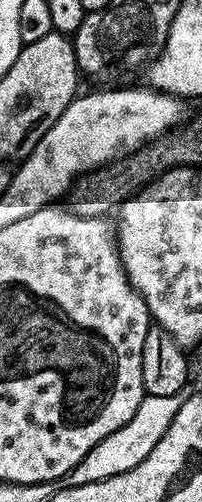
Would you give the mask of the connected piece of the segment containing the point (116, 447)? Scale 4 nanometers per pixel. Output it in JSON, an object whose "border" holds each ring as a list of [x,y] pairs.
{"border":[[[173,393],[169,397],[144,395],[141,405],[137,405],[137,413],[133,413],[133,417],[129,417],[129,421],[121,425],[121,429],[97,441],[97,445],[93,445],[93,449],[89,449],[89,453],[85,453],[82,461],[61,481],[62,486],[85,485],[93,481],[117,477],[117,473],[129,473],[129,469],[137,469],[137,465],[141,465],[141,461],[149,457],[153,445],[157,445],[157,441],[165,437],[165,429],[173,425],[173,417],[177,417],[177,409],[181,409],[184,398],[184,393]]]}

